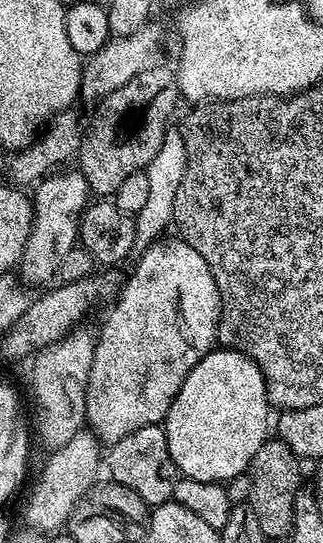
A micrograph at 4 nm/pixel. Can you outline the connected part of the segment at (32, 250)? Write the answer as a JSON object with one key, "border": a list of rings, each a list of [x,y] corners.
{"border":[[[58,169],[46,175],[41,182],[33,188],[32,202],[34,204],[34,224],[30,226],[30,236],[22,250],[20,260],[20,272],[22,271],[21,282],[23,283],[46,283],[57,276],[60,261],[64,261],[64,256],[78,243],[78,221],[83,211],[88,206],[88,198],[91,194],[90,186],[86,184],[86,178],[82,176],[81,170],[64,171],[68,169]]]}

